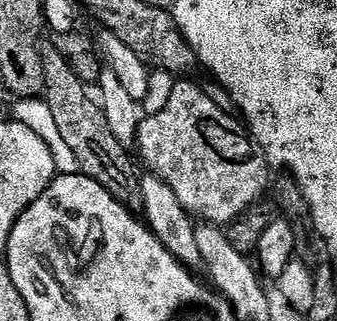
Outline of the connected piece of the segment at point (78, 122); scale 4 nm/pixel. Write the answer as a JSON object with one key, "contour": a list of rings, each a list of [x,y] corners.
{"contour":[[[47,43],[41,51],[46,83],[43,101],[47,103],[47,113],[54,117],[62,138],[76,154],[81,173],[101,183],[101,187],[105,187],[105,191],[109,191],[109,195],[113,195],[113,199],[117,199],[126,209],[142,210],[141,173],[131,163],[128,148],[110,130],[102,106],[89,96],[86,82],[73,71],[59,48],[53,43]]]}

